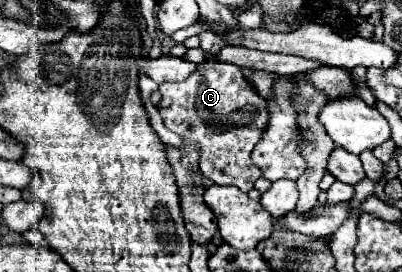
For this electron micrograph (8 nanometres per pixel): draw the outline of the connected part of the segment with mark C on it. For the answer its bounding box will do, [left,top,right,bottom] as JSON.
[158,63,268,193]

